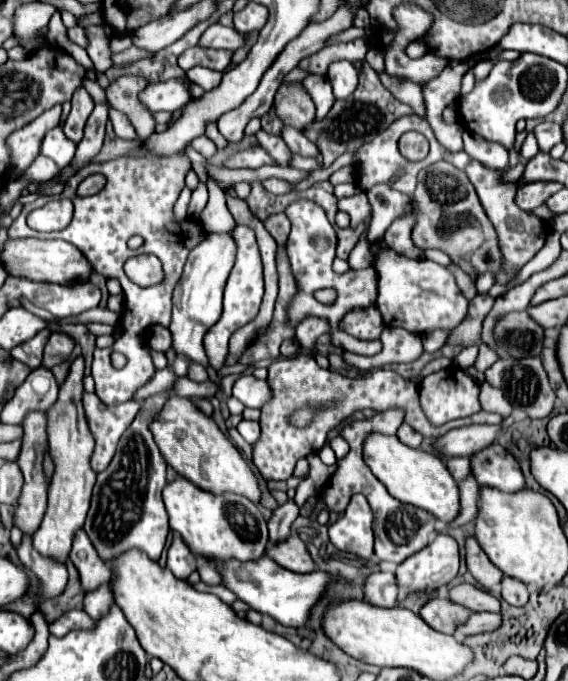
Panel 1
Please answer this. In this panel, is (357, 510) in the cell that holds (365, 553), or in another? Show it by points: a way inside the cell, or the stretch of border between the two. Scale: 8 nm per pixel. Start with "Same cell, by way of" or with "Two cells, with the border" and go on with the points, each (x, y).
Same cell, by way of (359, 532)

